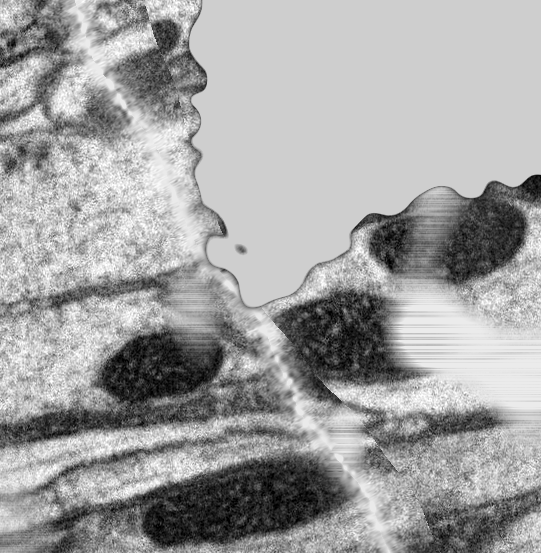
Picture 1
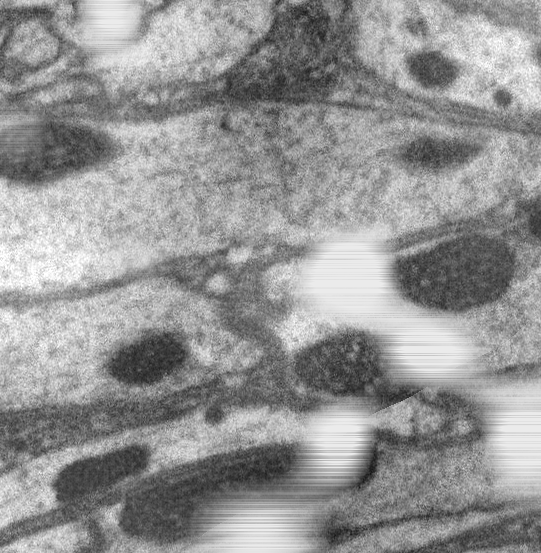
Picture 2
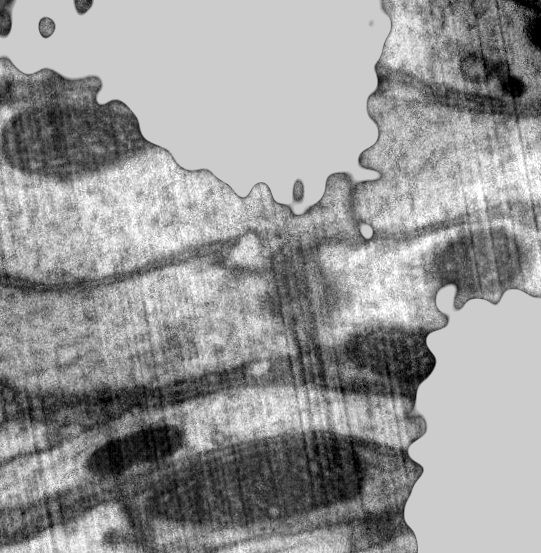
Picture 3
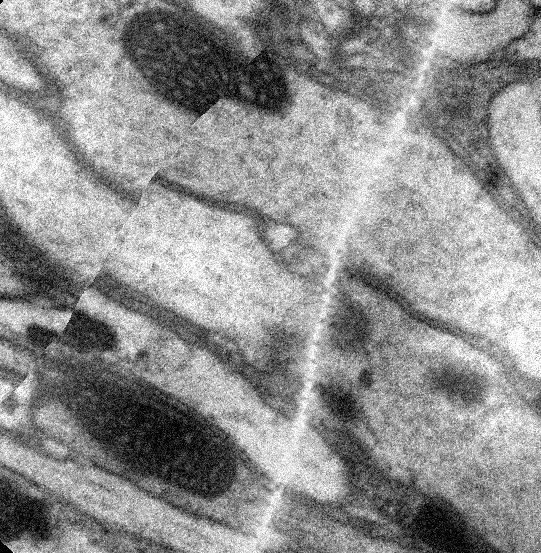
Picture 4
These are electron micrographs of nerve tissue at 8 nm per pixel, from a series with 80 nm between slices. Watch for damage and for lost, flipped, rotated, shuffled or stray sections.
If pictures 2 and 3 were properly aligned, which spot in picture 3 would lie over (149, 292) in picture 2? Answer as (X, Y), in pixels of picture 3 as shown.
(165, 280)

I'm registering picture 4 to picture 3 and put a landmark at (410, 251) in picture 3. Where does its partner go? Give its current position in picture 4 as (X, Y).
(406, 326)

